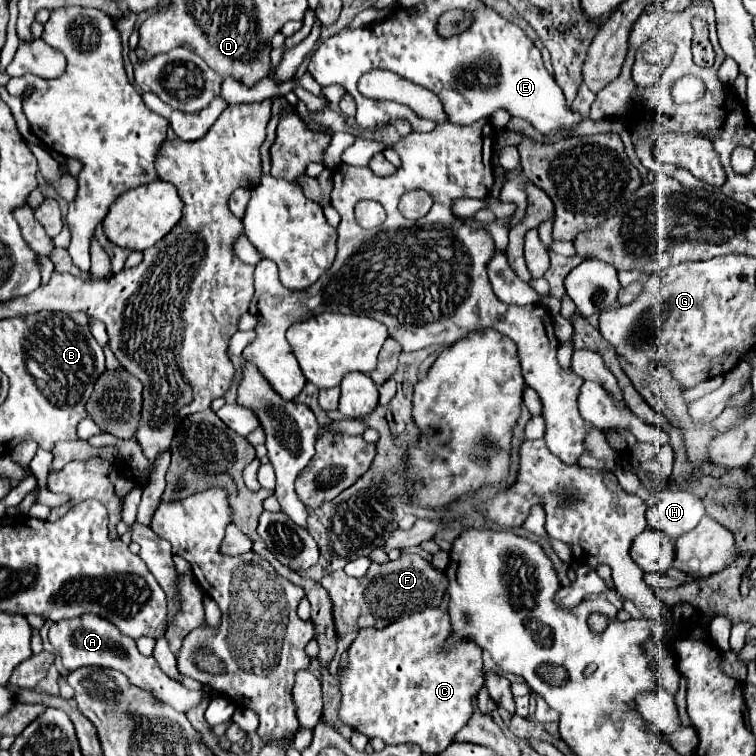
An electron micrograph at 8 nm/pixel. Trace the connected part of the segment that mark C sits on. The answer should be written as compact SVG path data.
M437 607L425 609L421 613L405 615L385 629L361 629L357 639L349 649L349 667L339 671L343 703L339 717L355 731L367 735L369 739L381 737L387 745L413 743L419 745L423 753L439 755L451 743L457 731L461 731L473 715L473 699L485 685L481 649L465 641L449 653L439 653L441 641L449 633L449 615Z

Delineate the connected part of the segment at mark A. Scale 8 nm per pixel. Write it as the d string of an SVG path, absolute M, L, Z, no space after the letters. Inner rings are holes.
M85 615L85 617L75 617L75 619L65 619L59 621L51 627L49 631L49 641L55 647L55 653L61 655L63 667L73 671L79 669L83 665L97 665L97 667L109 667L115 671L121 671L125 677L129 677L129 681L149 693L153 693L155 699L171 705L173 709L187 713L189 709L197 707L203 701L203 691L189 691L183 685L179 685L177 681L169 679L155 663L153 657L143 657L135 645L133 639L125 637L119 633L119 629L101 619L101 617L93 617L93 615Z

